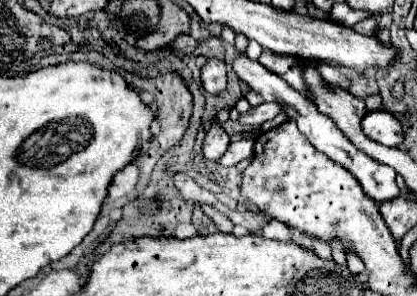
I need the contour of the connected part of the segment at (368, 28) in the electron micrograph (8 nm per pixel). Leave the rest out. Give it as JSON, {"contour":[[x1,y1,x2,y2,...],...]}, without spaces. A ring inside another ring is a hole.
{"contour":[[369,17,355,24,353,29,362,35,372,36,376,34,378,25,374,17]]}

